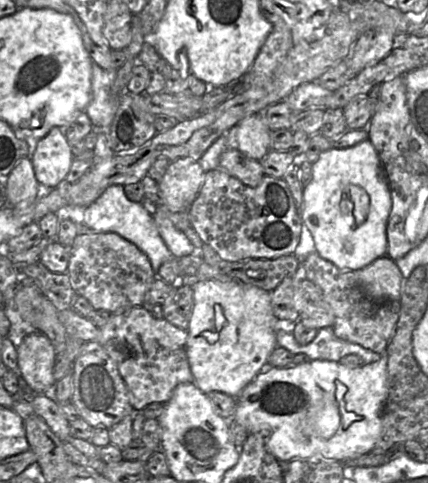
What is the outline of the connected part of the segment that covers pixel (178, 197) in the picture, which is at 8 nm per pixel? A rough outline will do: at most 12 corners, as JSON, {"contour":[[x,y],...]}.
{"contour":[[191,158],[171,161],[159,183],[161,203],[188,211],[205,171]]}

